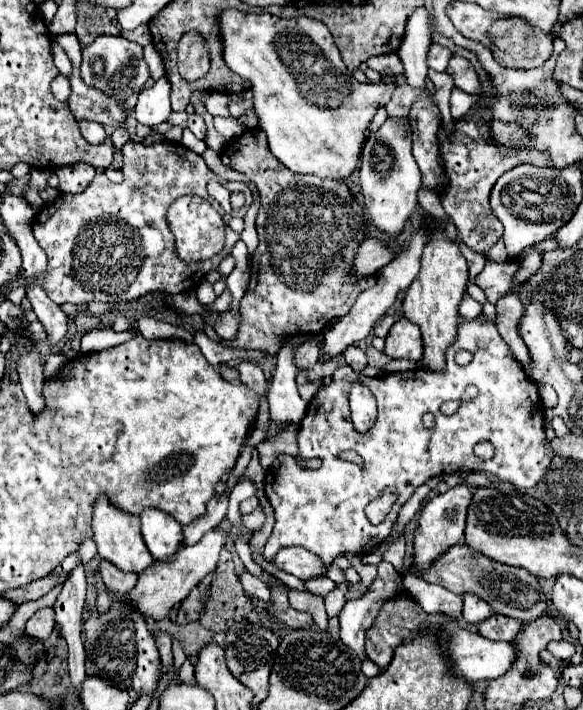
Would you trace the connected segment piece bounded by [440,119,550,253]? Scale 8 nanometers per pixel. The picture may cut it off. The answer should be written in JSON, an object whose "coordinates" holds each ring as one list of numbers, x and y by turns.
{"coordinates":[[480,119,460,121,454,123,454,127,456,129,452,139,446,137,444,131,440,131,442,159,448,177,448,187,444,189,444,197,440,201,444,205,444,211,456,225,462,243,468,245,472,251,482,253,502,237,502,223,492,213,488,201,496,179,520,163,532,163,538,167,550,167,550,163,546,153,532,153,526,149,508,149,504,145,494,145,492,137,488,137,488,123]]}

